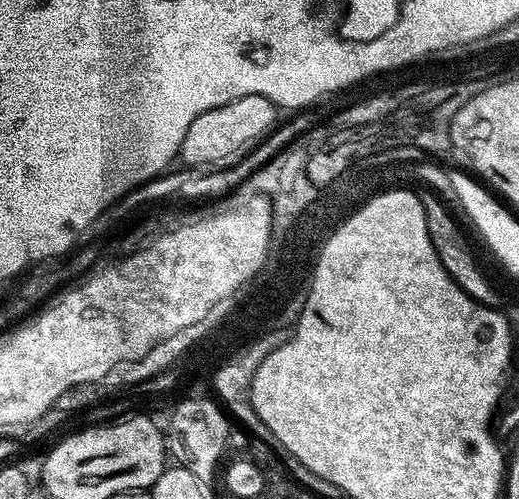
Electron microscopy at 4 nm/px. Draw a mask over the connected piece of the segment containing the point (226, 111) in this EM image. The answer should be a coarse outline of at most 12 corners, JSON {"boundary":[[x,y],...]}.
{"boundary":[[263,96],[236,98],[188,126],[181,163],[225,168],[279,123]]}

